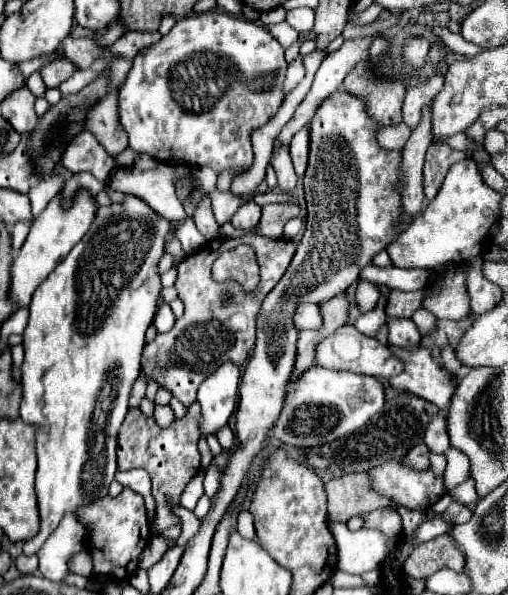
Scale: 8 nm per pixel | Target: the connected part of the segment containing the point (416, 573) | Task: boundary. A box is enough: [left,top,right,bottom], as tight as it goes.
[403,534,465,578]

